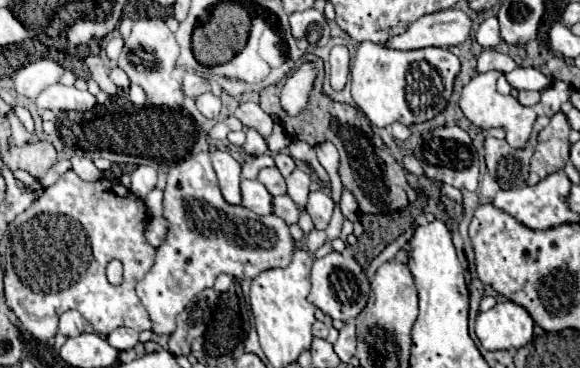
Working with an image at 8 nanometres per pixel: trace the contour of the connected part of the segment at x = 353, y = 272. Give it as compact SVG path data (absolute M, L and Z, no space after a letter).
M332 251L330 255L326 255L322 259L316 259L314 265L312 265L310 281L312 281L312 291L308 295L308 301L314 303L320 311L330 315L332 319L340 319L344 323L352 321L352 319L356 319L356 315L368 303L370 279L364 273L364 269L358 265L358 261L350 255Z

